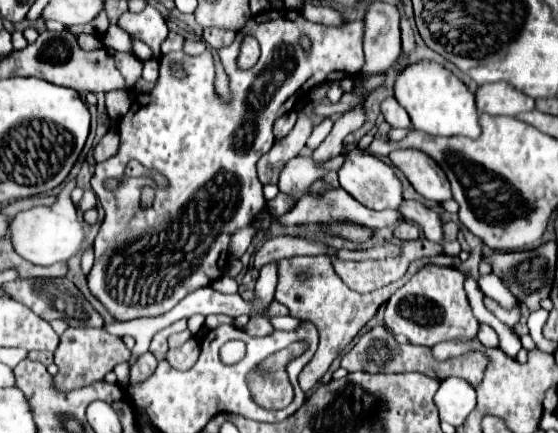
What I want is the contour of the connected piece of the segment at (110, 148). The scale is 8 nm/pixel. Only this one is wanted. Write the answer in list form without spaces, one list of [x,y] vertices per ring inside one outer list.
[[[109,131],[109,133],[97,143],[97,147],[93,149],[93,157],[95,157],[97,163],[101,163],[101,161],[113,157],[113,155],[117,153],[117,149],[119,149],[119,135],[117,135],[115,131]]]

